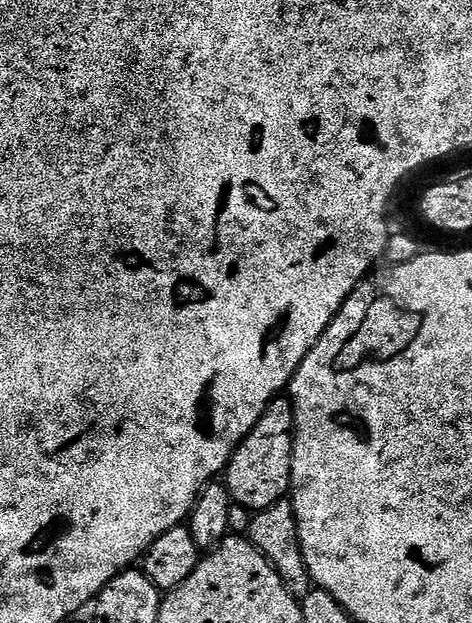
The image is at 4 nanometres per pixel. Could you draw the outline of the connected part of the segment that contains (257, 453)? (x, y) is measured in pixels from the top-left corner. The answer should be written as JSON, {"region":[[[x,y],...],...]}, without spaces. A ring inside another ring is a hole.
{"region":[[[277,397],[262,413],[258,425],[232,452],[222,479],[237,508],[253,513],[274,505],[289,494],[292,485],[292,433],[295,428],[292,400]]]}

